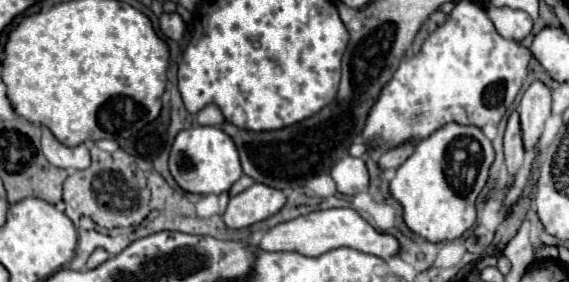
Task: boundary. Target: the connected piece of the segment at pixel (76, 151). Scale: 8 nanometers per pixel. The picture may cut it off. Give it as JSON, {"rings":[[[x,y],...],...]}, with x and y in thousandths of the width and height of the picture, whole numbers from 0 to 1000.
{"rings":[[[76,450],[76,543],[83,557],[83,571],[97,592],[111,592],[111,599],[153,599],[160,578],[160,550],[153,514],[135,514],[135,521],[118,521],[111,507],[104,507],[97,493],[97,479]]]}

